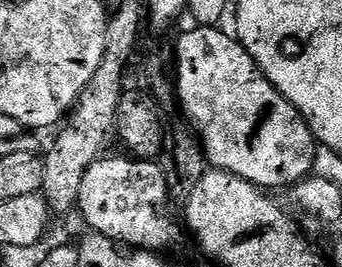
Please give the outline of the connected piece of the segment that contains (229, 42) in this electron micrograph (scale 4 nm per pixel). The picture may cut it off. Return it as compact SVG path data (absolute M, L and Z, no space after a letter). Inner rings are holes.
M200 25L191 27L188 33L183 33L179 37L179 42L173 45L175 54L175 88L177 90L177 101L181 106L182 116L197 130L203 147L204 153L207 155L207 163L211 169L223 169L226 173L237 175L241 179L251 181L264 191L275 191L271 189L279 189L282 185L294 187L304 180L312 172L311 169L315 165L315 149L317 150L317 142L315 134L307 125L307 121L299 114L297 107L293 107L293 103L289 103L289 99L285 99L279 94L279 90L273 87L273 83L269 83L269 79L259 69L259 64L249 55L249 51L245 51L245 47L230 32L222 33L222 28L212 27L209 25Z

